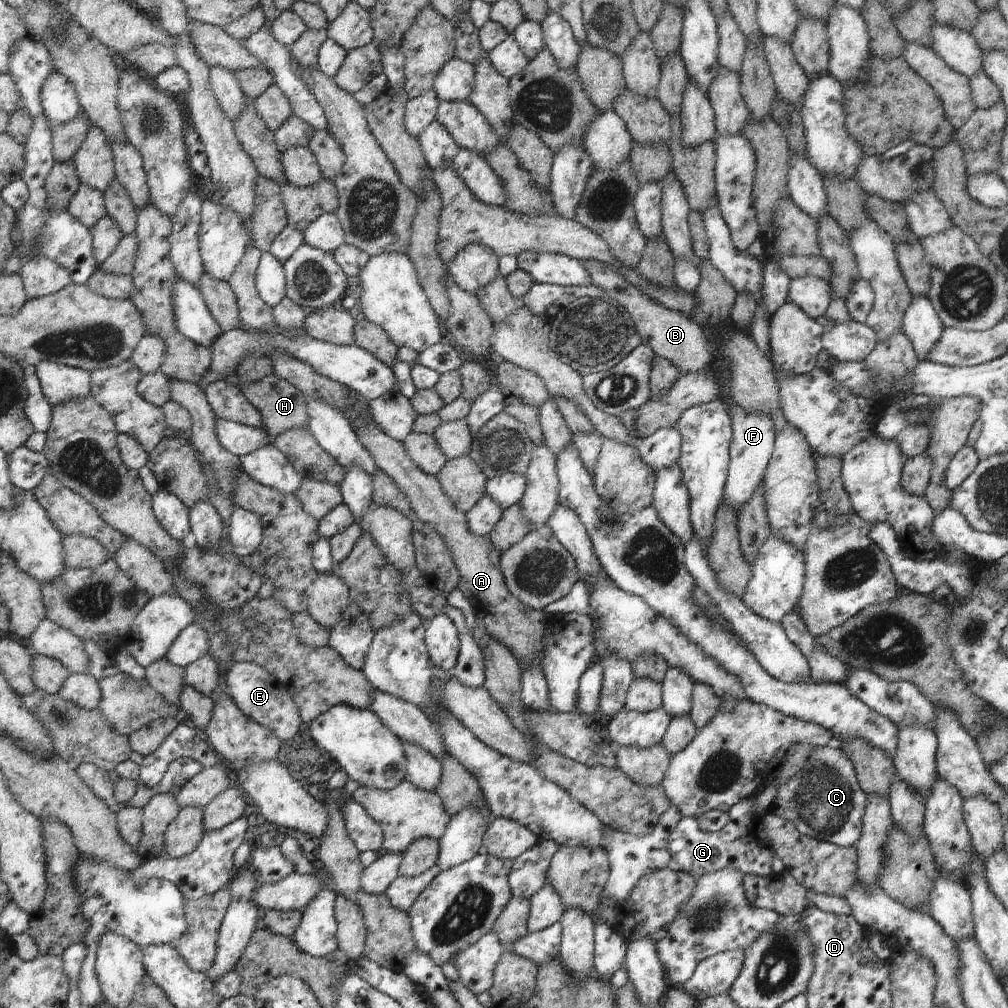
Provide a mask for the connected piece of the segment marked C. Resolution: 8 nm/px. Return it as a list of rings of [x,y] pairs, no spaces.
[[[832,744],[813,749],[810,760],[807,760],[800,774],[792,777],[778,790],[769,810],[774,810],[790,821],[800,834],[846,848],[854,847],[860,838],[867,800],[867,794],[861,789],[852,762],[840,748]]]

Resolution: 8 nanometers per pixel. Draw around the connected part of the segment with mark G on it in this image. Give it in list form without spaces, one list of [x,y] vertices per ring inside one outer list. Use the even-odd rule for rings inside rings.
[[[748,795],[736,802],[736,806],[728,812],[729,821],[722,830],[716,832],[700,828],[696,817],[682,817],[668,839],[673,865],[678,870],[690,873],[695,879],[730,865],[744,874],[750,873],[764,878],[772,874],[771,865],[775,850],[768,846],[766,838],[764,842],[760,842],[758,838],[760,818],[763,814],[756,812],[754,795]]]

